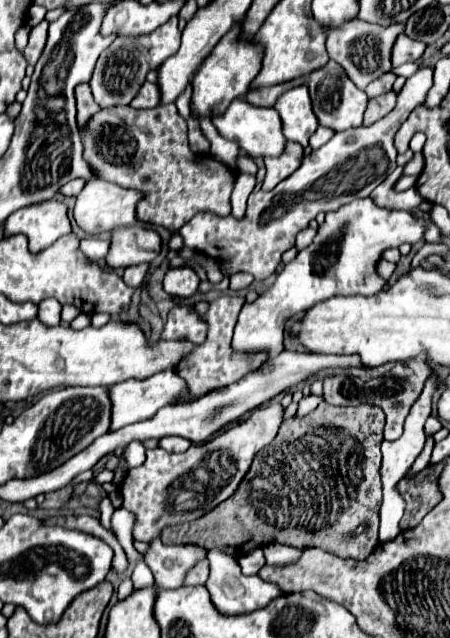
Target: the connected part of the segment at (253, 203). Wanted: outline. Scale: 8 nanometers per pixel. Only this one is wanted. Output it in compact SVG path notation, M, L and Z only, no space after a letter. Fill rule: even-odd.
M422 67L416 75L408 77L402 91L398 93L396 107L376 121L374 125L360 125L352 131L336 133L326 145L308 153L294 175L278 183L272 191L256 191L248 199L246 217L242 221L232 215L220 217L216 213L194 215L178 233L184 239L184 247L206 253L212 259L228 261L224 275L238 271L252 273L254 279L268 279L284 251L294 247L298 231L308 227L320 211L328 213L354 197L368 197L392 169L396 169L396 147L390 143L390 123L404 123L412 109L422 103L432 87L432 67ZM384 127L384 129L376 129Z

